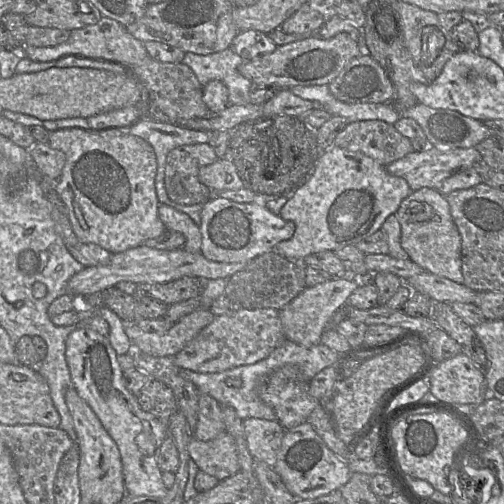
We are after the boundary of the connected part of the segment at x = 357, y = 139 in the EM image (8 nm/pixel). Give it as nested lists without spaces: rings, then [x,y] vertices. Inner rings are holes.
[[[382,120],[349,123],[336,136],[334,145],[351,152],[361,152],[383,166],[414,152],[411,140]]]

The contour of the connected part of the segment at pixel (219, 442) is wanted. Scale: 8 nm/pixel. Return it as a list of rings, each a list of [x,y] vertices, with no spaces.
[[[227,432],[206,442],[191,437],[188,451],[200,471],[219,481],[235,475],[241,469],[236,442]]]

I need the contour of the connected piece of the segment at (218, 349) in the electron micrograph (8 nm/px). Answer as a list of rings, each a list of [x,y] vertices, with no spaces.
[[[239,308],[232,315],[215,316],[173,361],[180,369],[197,373],[217,373],[235,367],[250,365],[266,358],[285,339],[279,311],[273,308]]]

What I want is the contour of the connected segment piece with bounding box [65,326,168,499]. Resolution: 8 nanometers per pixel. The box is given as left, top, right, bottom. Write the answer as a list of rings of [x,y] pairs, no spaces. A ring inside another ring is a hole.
[[[80,326],[66,339],[66,361],[71,382],[78,395],[93,409],[105,430],[113,438],[122,461],[125,494],[163,498],[165,487],[156,462],[156,450],[168,435],[168,428],[152,414],[141,409],[138,400],[127,389],[118,354],[103,336],[88,326]]]

